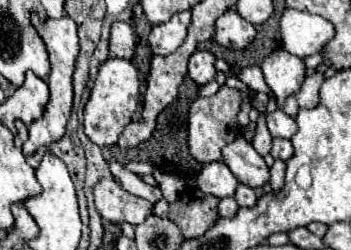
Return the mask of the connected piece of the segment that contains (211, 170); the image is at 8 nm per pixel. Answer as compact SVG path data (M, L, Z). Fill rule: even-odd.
M216 161L216 163L208 163L202 167L202 171L196 177L196 185L200 191L222 199L222 197L234 195L238 179L230 173L230 169L224 163Z

